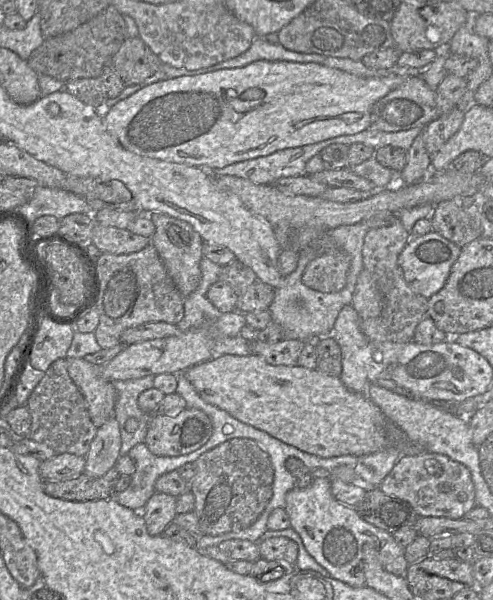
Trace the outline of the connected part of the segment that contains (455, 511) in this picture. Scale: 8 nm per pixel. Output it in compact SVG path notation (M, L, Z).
M438 453L403 455L377 489L409 503L420 517L462 519L476 506L475 487L469 469Z

